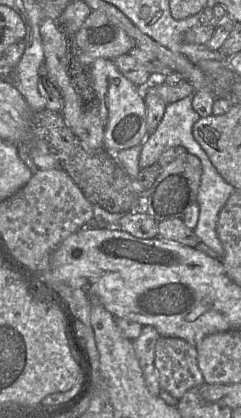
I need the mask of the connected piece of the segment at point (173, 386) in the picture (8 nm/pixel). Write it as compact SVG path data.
M160 337L155 346L155 368L160 389L179 400L192 388L203 385L197 347L183 339Z

